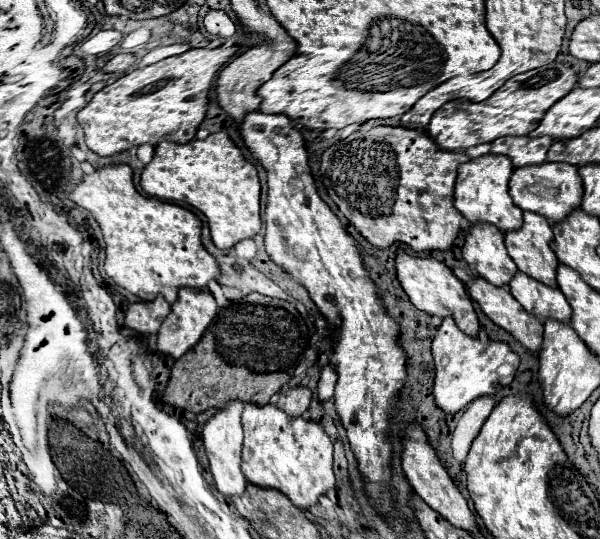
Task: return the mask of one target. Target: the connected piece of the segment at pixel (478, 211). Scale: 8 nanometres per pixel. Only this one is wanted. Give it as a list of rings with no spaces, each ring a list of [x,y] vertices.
[[[488,154],[472,158],[458,168],[456,190],[454,190],[454,206],[468,218],[470,224],[490,222],[498,226],[502,232],[516,230],[522,224],[522,210],[516,208],[508,194],[508,180],[512,174],[512,162],[504,154]]]

